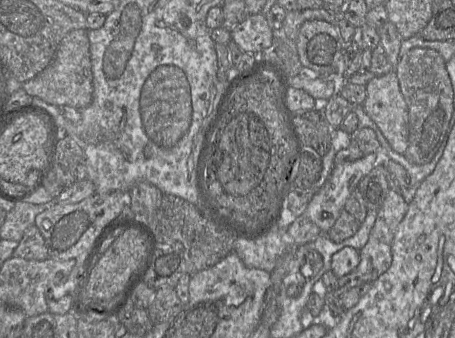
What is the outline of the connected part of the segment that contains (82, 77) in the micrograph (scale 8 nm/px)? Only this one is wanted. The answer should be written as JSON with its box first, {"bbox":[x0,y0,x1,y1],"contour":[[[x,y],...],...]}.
{"bbox":[22,29,93,110],"contour":[[[87,29],[69,32],[60,42],[52,62],[36,77],[22,84],[32,96],[54,106],[71,106],[82,110],[93,99],[93,73]]]}

